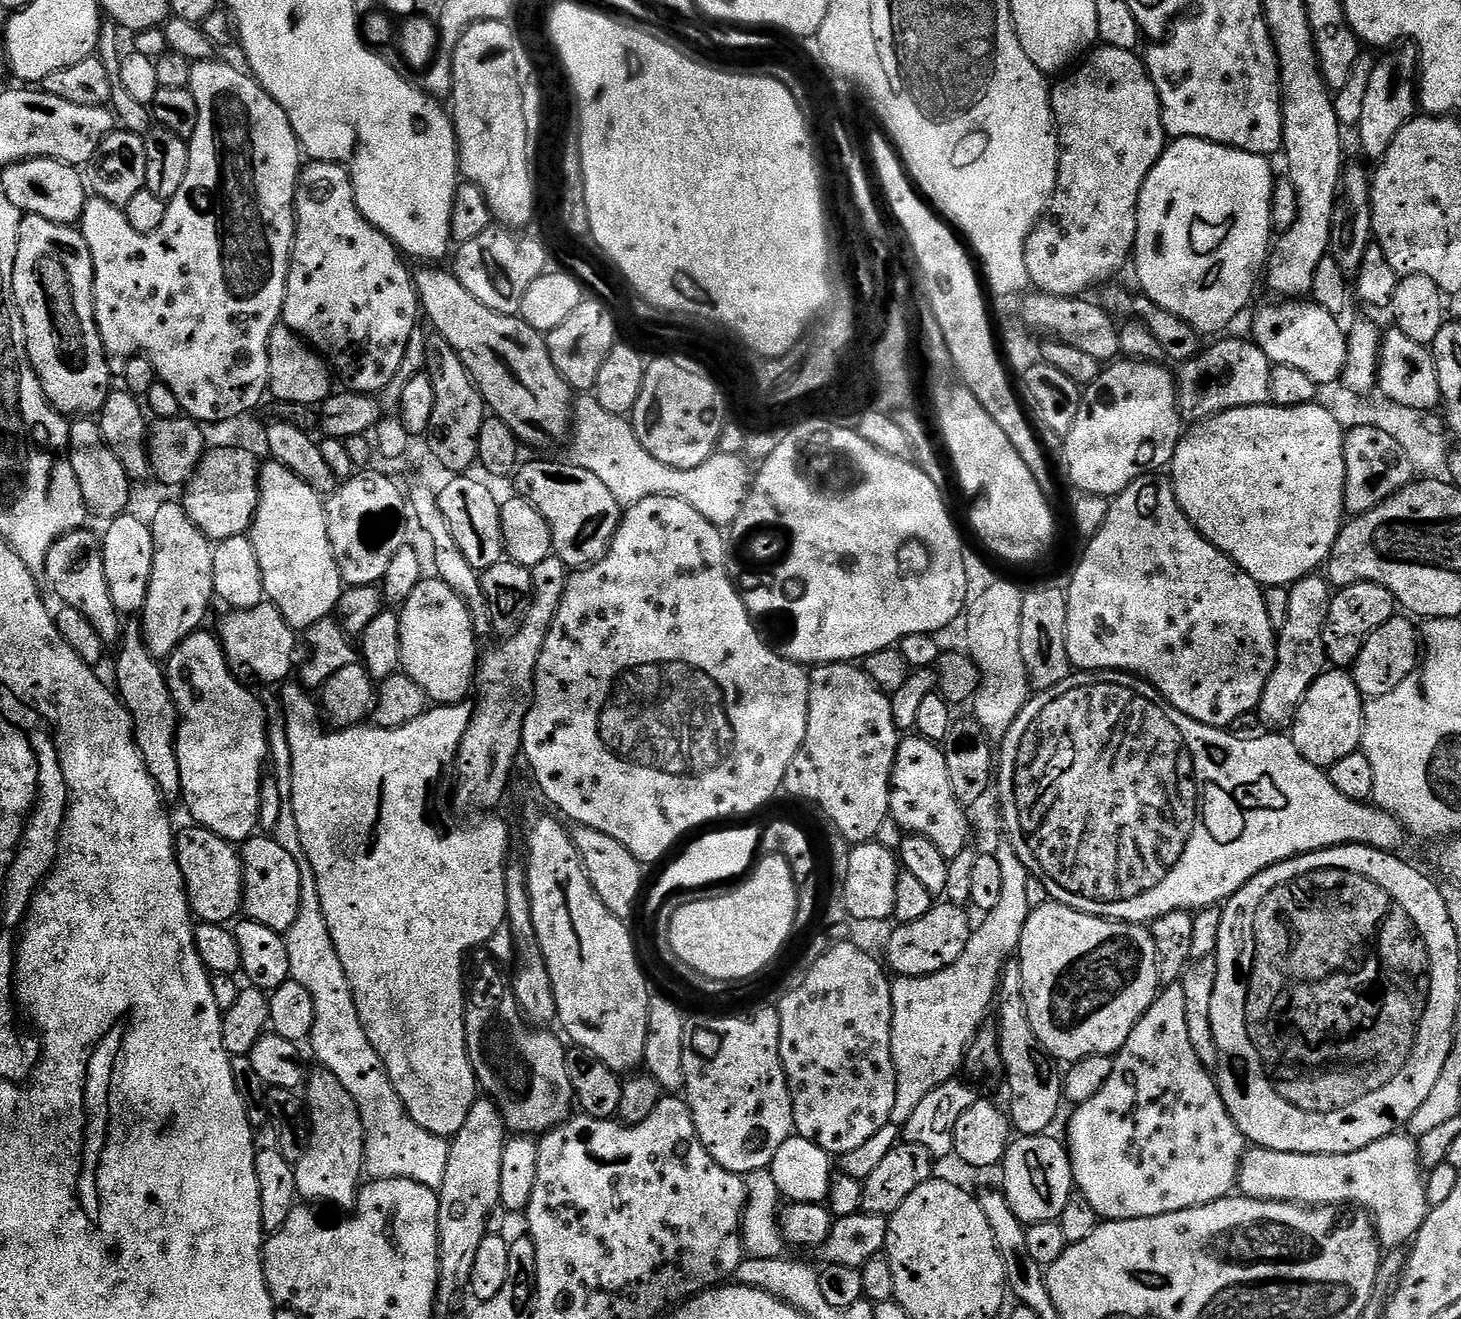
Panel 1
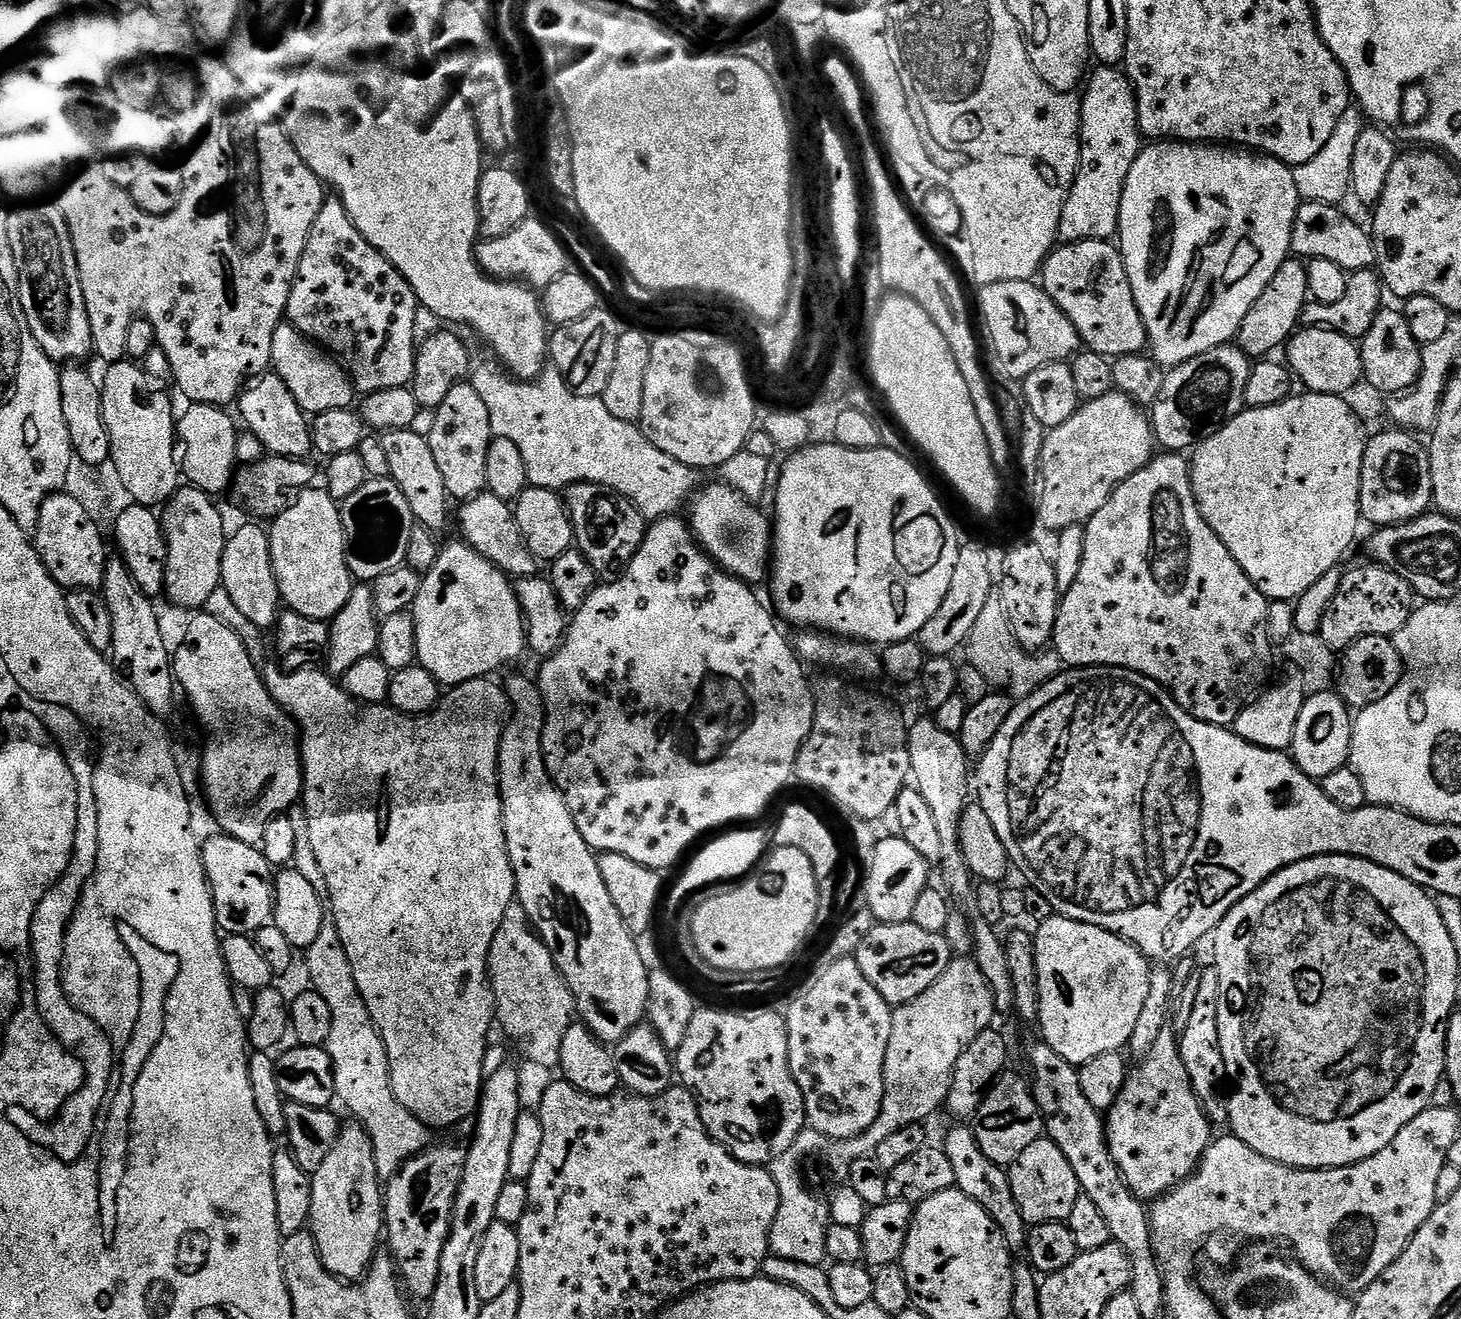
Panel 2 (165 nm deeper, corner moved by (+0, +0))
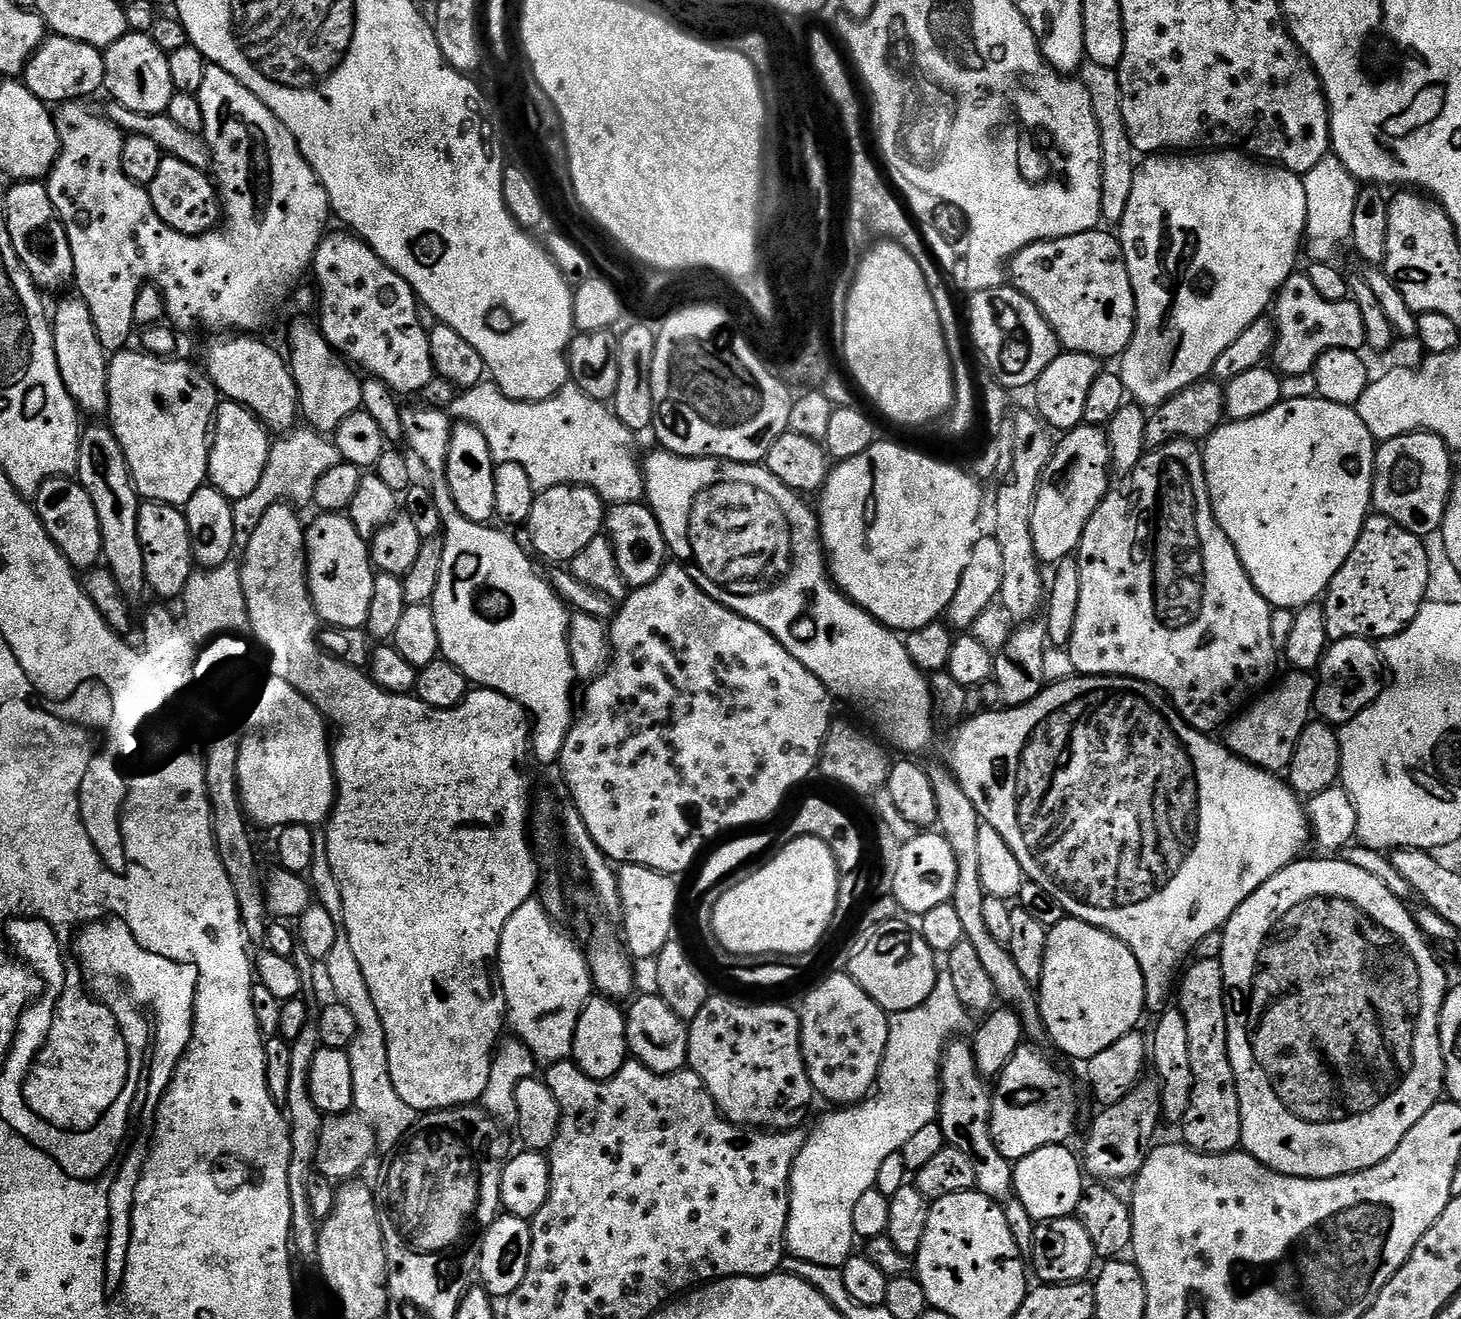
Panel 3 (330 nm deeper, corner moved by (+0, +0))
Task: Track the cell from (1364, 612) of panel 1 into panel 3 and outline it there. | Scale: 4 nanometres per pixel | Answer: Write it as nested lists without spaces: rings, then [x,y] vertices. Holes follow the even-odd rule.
[[[1379,514],[1369,515],[1368,521],[1362,526],[1362,534],[1354,550],[1350,550],[1350,558],[1346,558],[1342,570],[1334,574],[1328,591],[1322,597],[1329,641],[1362,638],[1379,642],[1397,636],[1410,626],[1410,622],[1414,622],[1418,610],[1426,602],[1429,595],[1428,583],[1432,580],[1432,568],[1428,565],[1428,552],[1424,549],[1424,544],[1425,541],[1421,537],[1398,526],[1398,522]]]

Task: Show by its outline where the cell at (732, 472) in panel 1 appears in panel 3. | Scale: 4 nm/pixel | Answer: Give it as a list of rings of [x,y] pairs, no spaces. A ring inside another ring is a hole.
[[[481,382],[473,388],[463,389],[450,412],[457,421],[473,424],[482,430],[486,446],[490,446],[490,454],[496,464],[518,462],[518,466],[526,470],[537,494],[563,484],[584,484],[593,488],[609,505],[630,504],[637,499],[632,483],[641,479],[642,468],[638,456],[636,460],[632,453],[634,433],[616,417],[607,403],[592,400],[577,384],[569,382],[545,400],[512,400],[502,394],[497,384]]]

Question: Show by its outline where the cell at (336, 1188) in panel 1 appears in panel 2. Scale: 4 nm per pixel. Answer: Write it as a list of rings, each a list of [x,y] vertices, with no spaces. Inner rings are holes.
[[[359,1122],[351,1123],[345,1123],[341,1127],[340,1137],[334,1150],[330,1150],[330,1154],[326,1154],[326,1162],[322,1162],[322,1166],[318,1166],[318,1170],[311,1173],[312,1194],[308,1228],[312,1233],[317,1250],[320,1251],[320,1257],[326,1270],[332,1276],[345,1282],[359,1282],[367,1276],[372,1261],[378,1255],[376,1247],[382,1244],[386,1225],[384,1223],[384,1192],[374,1158],[372,1139]]]

